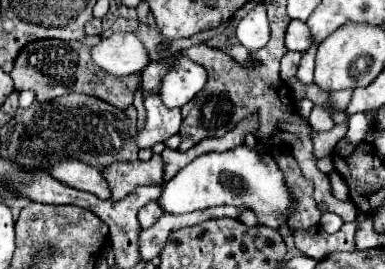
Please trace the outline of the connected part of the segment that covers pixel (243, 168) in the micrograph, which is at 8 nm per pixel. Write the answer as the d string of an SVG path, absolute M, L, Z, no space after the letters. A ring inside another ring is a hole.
M260 143L258 149L250 149L240 145L226 153L204 153L188 163L182 171L178 171L170 181L162 185L162 195L158 199L160 207L168 213L192 213L216 205L246 205L248 209L256 211L258 223L278 229L282 221L286 221L288 209L292 207L292 195L286 189L284 175L278 169L272 155ZM260 153L264 153L260 157Z

